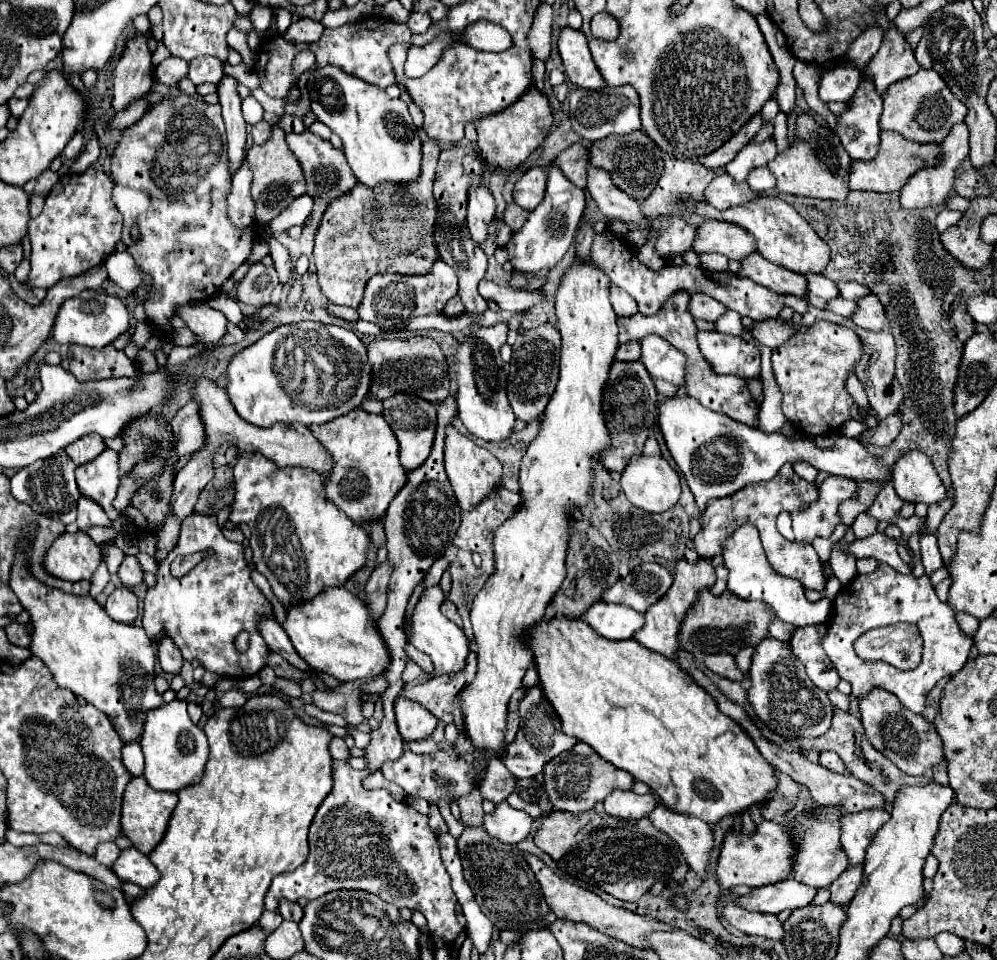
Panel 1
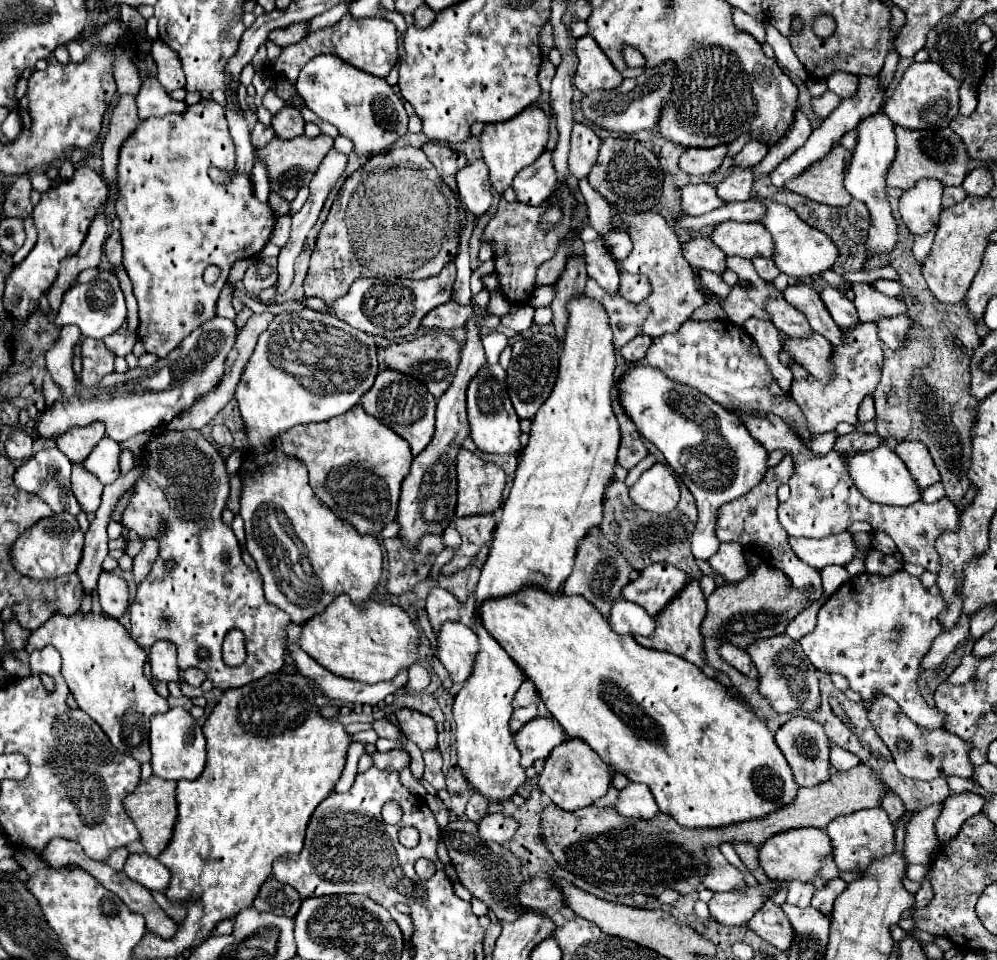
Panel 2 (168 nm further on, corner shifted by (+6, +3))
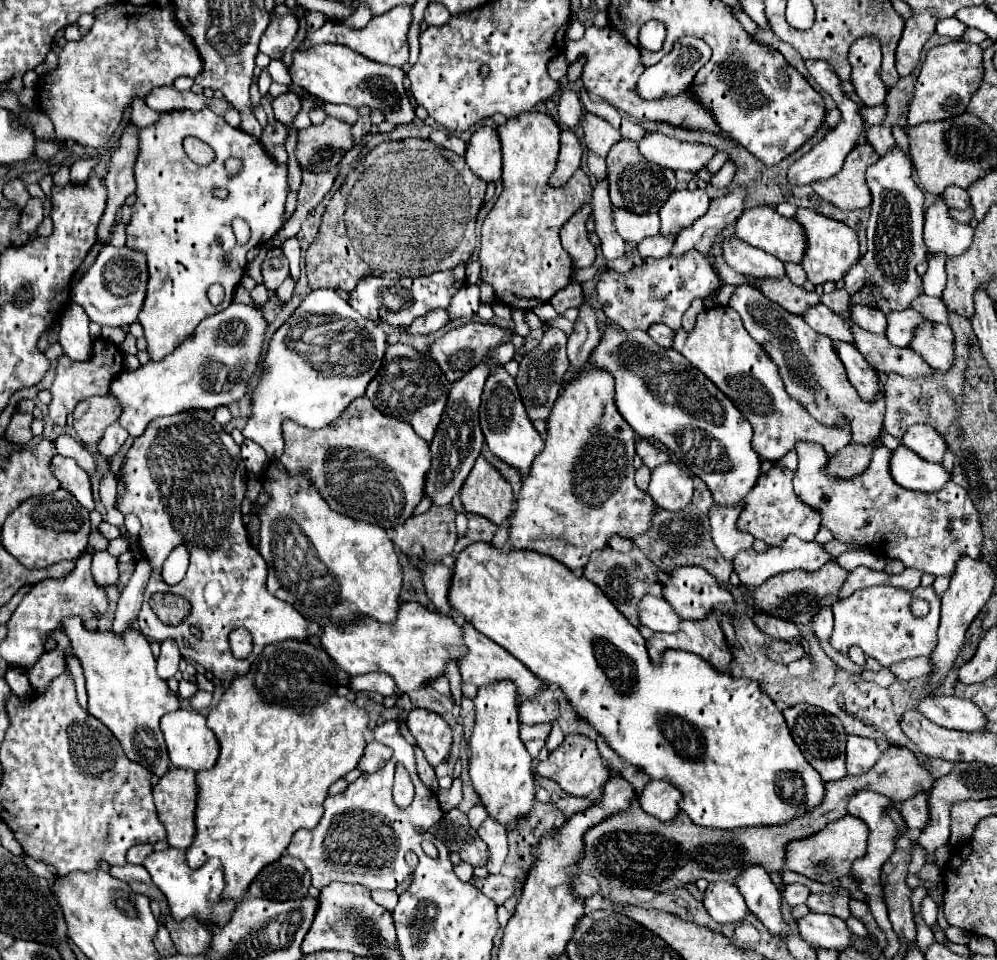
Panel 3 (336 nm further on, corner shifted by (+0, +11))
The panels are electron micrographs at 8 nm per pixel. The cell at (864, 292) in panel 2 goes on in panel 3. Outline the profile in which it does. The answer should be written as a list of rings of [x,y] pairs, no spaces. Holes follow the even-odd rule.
[[[921,294],[921,296],[917,296],[911,302],[911,308],[917,310],[919,314],[923,314],[925,320],[947,324],[947,308],[945,308],[945,304],[943,304],[941,298],[933,298],[933,296]]]

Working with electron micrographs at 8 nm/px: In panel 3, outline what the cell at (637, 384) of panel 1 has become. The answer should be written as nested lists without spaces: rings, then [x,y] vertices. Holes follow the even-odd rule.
[[[639,440],[639,442],[635,444],[635,448],[637,448],[637,456],[641,456],[643,464],[645,464],[647,468],[651,468],[651,470],[653,470],[657,464],[663,464],[663,462],[669,460],[667,454],[663,454],[663,452],[657,450],[655,446],[651,446],[647,440]]]

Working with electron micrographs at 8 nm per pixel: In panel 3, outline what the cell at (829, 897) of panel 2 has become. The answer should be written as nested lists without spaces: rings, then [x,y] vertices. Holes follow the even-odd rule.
[[[839,888],[837,892],[827,892],[827,894],[811,894],[807,898],[807,906],[811,912],[821,912],[821,914],[833,914],[841,920],[849,918],[849,890]]]

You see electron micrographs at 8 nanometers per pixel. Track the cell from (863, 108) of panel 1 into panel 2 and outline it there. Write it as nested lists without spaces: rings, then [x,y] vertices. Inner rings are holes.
[[[875,114],[871,118],[863,120],[863,124],[859,124],[857,136],[859,136],[859,142],[853,152],[849,170],[845,174],[845,188],[855,200],[863,202],[871,214],[871,228],[867,234],[867,252],[871,256],[867,258],[867,266],[863,268],[865,272],[869,272],[873,268],[889,266],[891,252],[895,250],[895,246],[899,242],[899,226],[897,226],[897,218],[889,206],[889,194],[887,194],[887,184],[885,184],[885,174],[895,160],[893,122],[885,114]]]

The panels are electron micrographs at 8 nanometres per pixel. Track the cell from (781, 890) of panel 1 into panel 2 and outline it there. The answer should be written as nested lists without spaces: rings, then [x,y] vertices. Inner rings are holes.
[[[755,884],[745,890],[731,890],[725,894],[713,894],[707,902],[711,916],[725,926],[741,926],[773,896],[771,884]]]

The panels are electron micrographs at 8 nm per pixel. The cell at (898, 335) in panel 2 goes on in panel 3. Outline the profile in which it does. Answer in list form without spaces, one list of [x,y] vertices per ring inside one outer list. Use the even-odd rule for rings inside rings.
[[[925,320],[925,324],[917,326],[909,348],[931,368],[947,370],[953,364],[953,334],[947,324]]]

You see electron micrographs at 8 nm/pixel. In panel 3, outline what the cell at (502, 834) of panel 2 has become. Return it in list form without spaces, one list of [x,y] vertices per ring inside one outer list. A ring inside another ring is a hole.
[[[487,818],[481,826],[479,826],[479,836],[485,840],[485,844],[489,846],[489,864],[487,870],[491,874],[499,874],[501,864],[507,856],[507,830],[503,824],[499,824],[495,818]]]

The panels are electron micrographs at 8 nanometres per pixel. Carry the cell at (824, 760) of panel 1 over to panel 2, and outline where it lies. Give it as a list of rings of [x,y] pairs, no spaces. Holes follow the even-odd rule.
[[[831,748],[831,764],[833,764],[833,768],[835,770],[851,770],[851,768],[855,768],[855,766],[859,766],[861,764],[861,760],[859,760],[859,756],[855,756],[853,752],[847,752],[847,750],[843,750],[843,748]]]

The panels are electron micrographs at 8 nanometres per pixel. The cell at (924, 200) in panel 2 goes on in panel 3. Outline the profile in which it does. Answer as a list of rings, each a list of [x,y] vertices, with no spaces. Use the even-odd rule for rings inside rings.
[[[939,196],[925,210],[925,246],[929,252],[945,252],[947,256],[957,256],[969,248],[973,240],[973,228],[957,222],[949,214],[949,206],[943,196]]]

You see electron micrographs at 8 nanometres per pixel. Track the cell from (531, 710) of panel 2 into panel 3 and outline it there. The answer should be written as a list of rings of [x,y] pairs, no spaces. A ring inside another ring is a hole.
[[[535,696],[527,698],[519,704],[519,720],[521,724],[541,724],[541,722],[553,722],[559,716],[555,696]]]

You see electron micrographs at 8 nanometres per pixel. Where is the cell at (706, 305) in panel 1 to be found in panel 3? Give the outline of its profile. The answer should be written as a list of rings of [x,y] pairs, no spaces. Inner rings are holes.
[[[789,276],[783,278],[757,278],[751,282],[753,288],[757,288],[761,294],[765,294],[771,302],[779,304],[781,308],[785,308],[791,314],[801,314],[805,312],[805,308],[819,304],[821,296],[817,292],[807,292],[801,286],[795,286]]]

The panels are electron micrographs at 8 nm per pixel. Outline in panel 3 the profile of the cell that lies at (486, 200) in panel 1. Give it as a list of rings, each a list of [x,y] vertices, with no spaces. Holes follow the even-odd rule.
[[[481,126],[473,132],[467,144],[465,162],[471,172],[487,184],[501,180],[501,146],[495,128]]]

